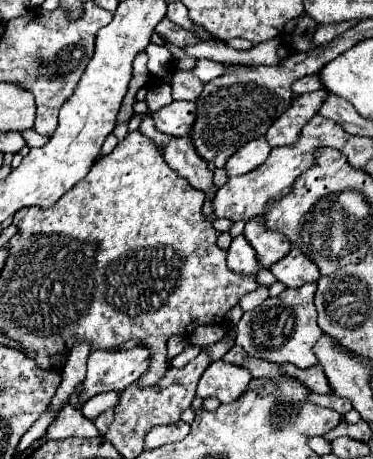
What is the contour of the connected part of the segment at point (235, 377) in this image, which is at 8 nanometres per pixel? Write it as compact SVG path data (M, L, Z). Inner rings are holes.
M213 361L199 379L197 397L217 397L221 403L233 403L239 395L243 395L249 381L249 369L225 361Z

